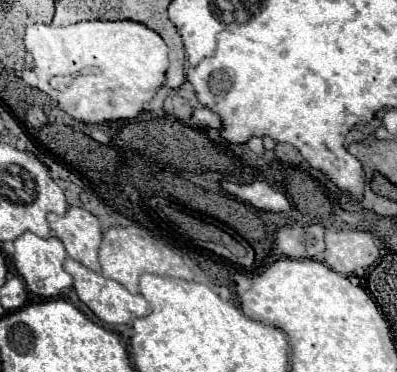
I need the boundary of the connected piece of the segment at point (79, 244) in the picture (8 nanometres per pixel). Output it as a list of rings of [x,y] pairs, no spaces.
[[[68,207],[64,215],[48,213],[52,233],[64,243],[66,259],[76,259],[92,271],[100,271],[98,247],[102,241],[100,221],[82,207]]]

